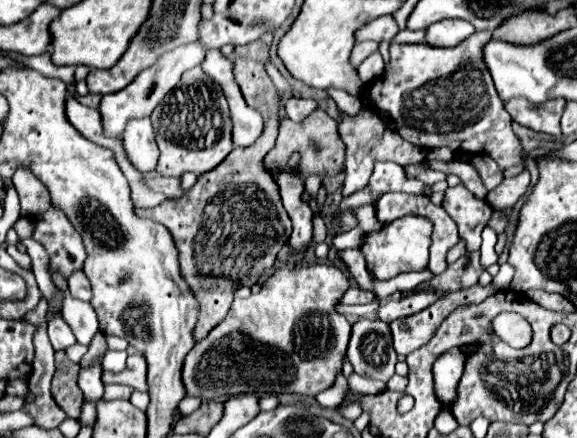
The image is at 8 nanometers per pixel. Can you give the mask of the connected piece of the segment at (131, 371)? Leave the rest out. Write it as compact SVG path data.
M140 353L128 357L128 365L122 373L102 373L102 383L128 385L138 391L146 391L146 361Z

